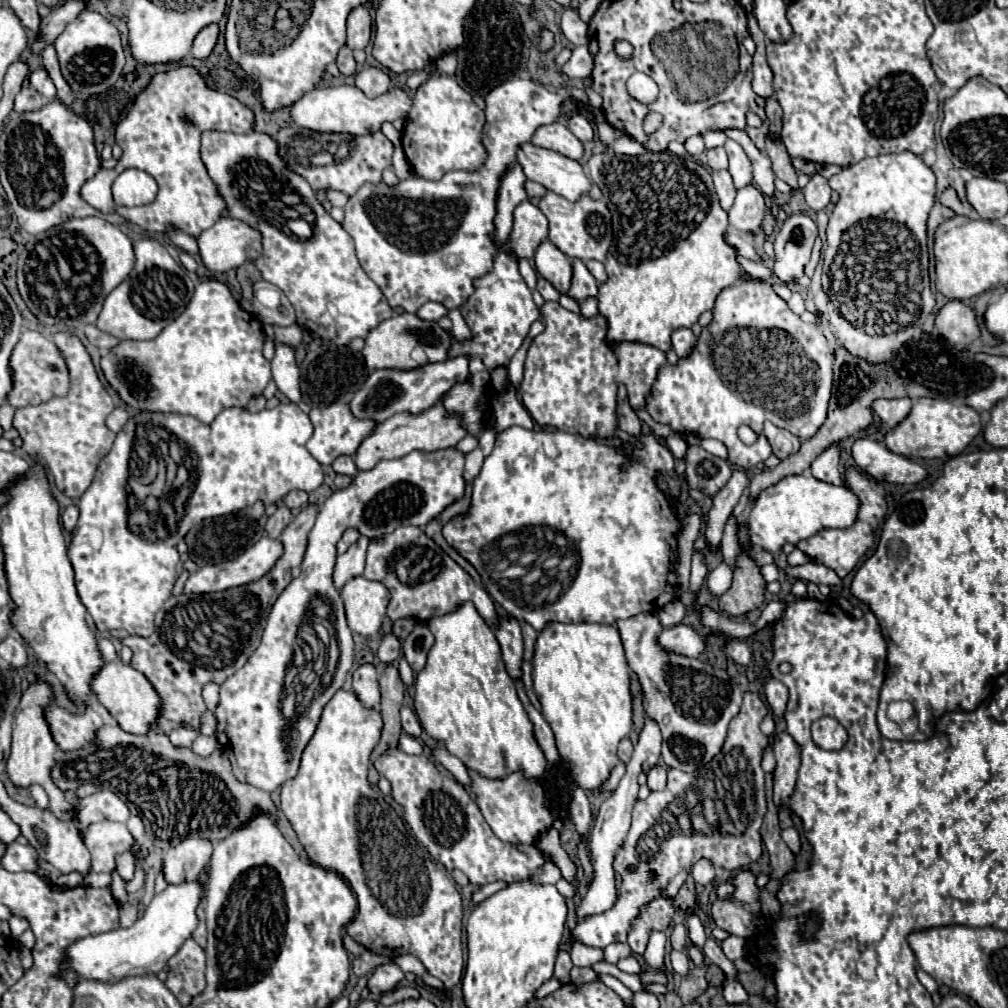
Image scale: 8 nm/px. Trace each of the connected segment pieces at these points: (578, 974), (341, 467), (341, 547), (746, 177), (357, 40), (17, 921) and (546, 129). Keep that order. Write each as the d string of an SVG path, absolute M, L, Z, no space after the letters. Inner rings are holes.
M573 966L569 974L571 974L573 984L589 984L593 980L599 980L599 974L593 968L577 968L577 966Z
M339 456L335 462L333 462L333 470L337 474L345 474L345 476L353 476L357 472L355 468L355 462L351 456Z
M349 528L337 542L337 554L343 554L351 544L355 544L355 540L359 540L359 532L355 528Z
M727 140L725 152L729 156L729 174L733 178L735 188L739 190L739 188L745 188L747 184L753 184L753 168L745 150L735 140Z
M359 6L351 10L347 18L347 46L351 50L365 48L371 38L371 16L367 6Z
M13 916L9 920L9 926L11 926L11 936L13 938L19 938L29 928L29 922L25 918L21 918L21 916Z
M553 122L547 126L539 126L531 138L535 146L555 150L567 158L579 160L583 156L583 144L577 140L571 130L563 122Z

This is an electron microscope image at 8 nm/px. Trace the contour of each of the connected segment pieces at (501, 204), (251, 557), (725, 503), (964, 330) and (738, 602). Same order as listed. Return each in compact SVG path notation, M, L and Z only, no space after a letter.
M515 164L501 180L501 188L499 188L499 200L497 200L497 218L495 218L495 240L499 242L499 246L509 238L511 234L511 226L513 226L513 208L527 200L527 192L525 192L525 174L521 170L519 164Z
M263 536L259 542L255 542L239 558L227 560L227 562L217 564L217 566L203 566L203 568L199 568L195 574L189 576L189 580L185 584L185 592L187 594L205 594L205 592L217 592L217 590L227 590L227 588L235 588L235 586L243 586L243 584L255 582L255 580L263 578L275 566L275 562L279 560L281 554L283 554L281 540Z
M735 470L731 480L727 482L727 486L721 488L713 496L713 506L711 506L709 514L707 514L707 526L705 526L705 540L707 540L709 552L717 554L719 544L721 544L721 536L723 536L723 528L725 528L725 520L733 512L733 506L741 498L747 484L749 484L749 480L747 480L745 472Z
M951 300L939 310L935 326L951 344L971 344L981 336L975 308L959 300Z
M741 556L733 572L731 588L719 598L719 610L725 616L743 616L763 604L765 580L759 566L749 558Z

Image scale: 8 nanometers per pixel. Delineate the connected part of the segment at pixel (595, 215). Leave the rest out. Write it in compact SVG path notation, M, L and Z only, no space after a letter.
M547 192L537 206L549 220L549 242L553 242L565 256L579 260L605 260L611 246L611 212L603 200L593 200L589 194L583 194L579 200L569 202L555 192Z

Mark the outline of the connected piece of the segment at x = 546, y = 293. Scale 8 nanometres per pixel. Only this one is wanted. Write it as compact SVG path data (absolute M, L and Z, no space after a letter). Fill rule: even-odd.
M539 278L539 280L537 280L537 290L541 292L541 296L543 296L547 302L549 302L549 300L551 300L551 302L557 302L557 300L559 300L559 292L557 292L545 278Z

